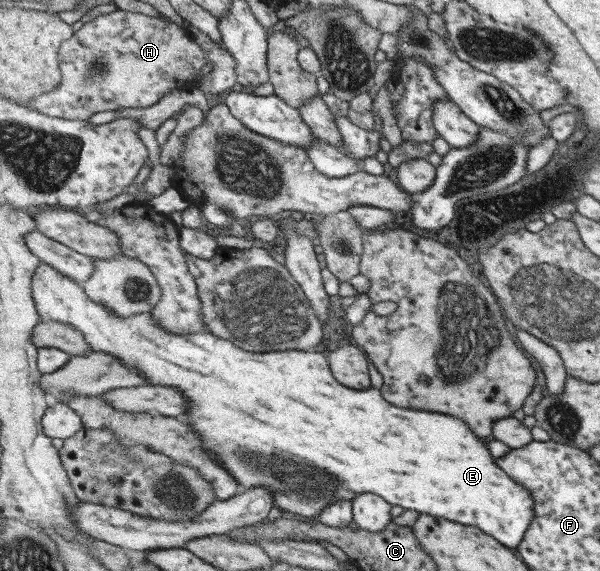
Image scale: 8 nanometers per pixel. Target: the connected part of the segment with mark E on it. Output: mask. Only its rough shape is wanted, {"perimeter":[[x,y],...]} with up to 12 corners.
{"perimeter":[[41,262],[42,321],[190,399],[244,491],[479,527],[535,516],[459,417],[252,353],[119,316]]}

